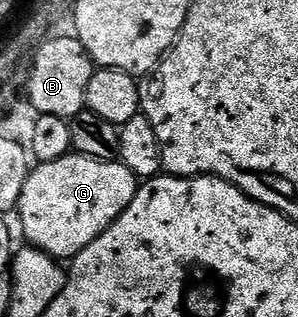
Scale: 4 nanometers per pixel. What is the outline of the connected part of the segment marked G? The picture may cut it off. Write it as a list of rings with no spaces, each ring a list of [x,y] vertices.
[[[68,152],[56,162],[39,162],[25,180],[25,188],[21,192],[21,200],[17,207],[19,222],[23,225],[23,234],[30,245],[43,250],[56,260],[70,260],[83,251],[97,236],[101,236],[129,208],[133,196],[141,185],[129,168],[121,161],[102,162],[84,154]]]

